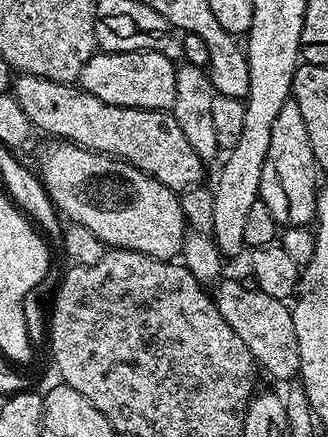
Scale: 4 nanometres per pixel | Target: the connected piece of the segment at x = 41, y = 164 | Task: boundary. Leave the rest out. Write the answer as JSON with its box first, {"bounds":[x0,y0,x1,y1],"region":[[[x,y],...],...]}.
{"bounds":[36,140,188,260],"region":[[[46,140],[38,154],[36,173],[48,197],[63,219],[84,224],[95,236],[100,236],[107,248],[115,250],[135,250],[153,258],[174,260],[182,253],[182,241],[186,239],[188,227],[182,214],[179,195],[168,189],[160,180],[140,172],[132,163],[119,160],[113,154],[101,154],[95,150],[86,150],[71,142]]]}

